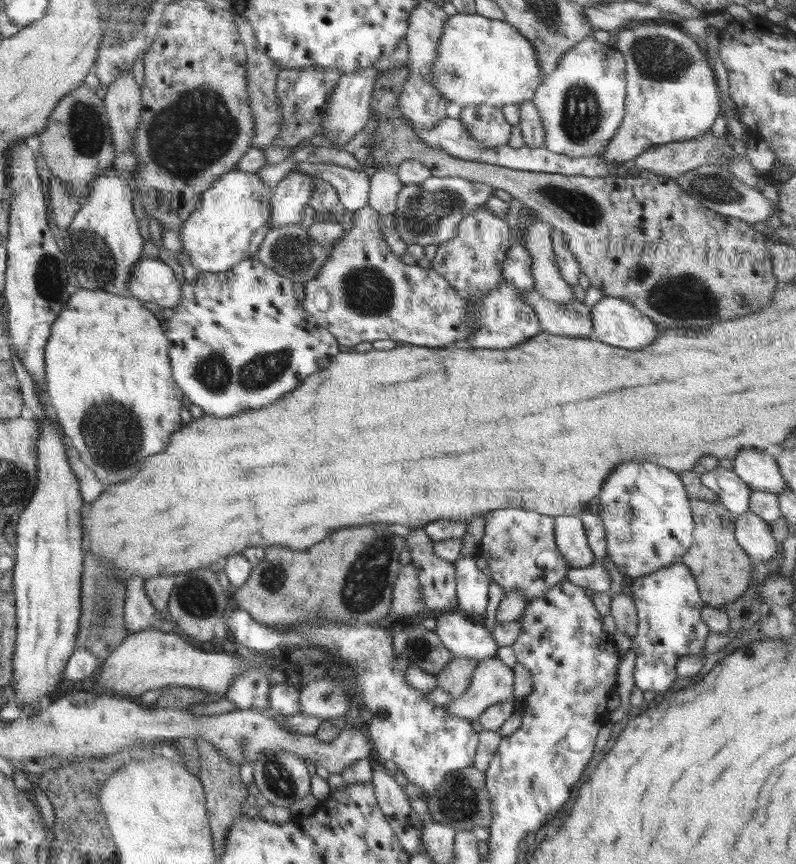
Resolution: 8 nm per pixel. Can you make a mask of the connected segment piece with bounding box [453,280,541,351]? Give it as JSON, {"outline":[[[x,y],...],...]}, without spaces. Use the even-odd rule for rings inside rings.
{"outline":[[[503,280],[499,286],[485,292],[483,296],[469,299],[469,319],[472,319],[477,326],[473,336],[467,336],[463,342],[454,342],[464,349],[487,348],[492,350],[506,350],[515,347],[525,340],[541,333],[540,323],[534,314],[532,307],[519,295],[520,290],[516,289],[510,282]]]}

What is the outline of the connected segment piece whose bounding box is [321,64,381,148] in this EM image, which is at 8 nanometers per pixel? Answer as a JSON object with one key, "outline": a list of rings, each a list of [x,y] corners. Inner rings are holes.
{"outline":[[[374,64],[351,73],[344,73],[329,98],[321,127],[325,130],[325,137],[330,140],[329,144],[335,148],[348,144],[356,136],[356,132],[360,132],[368,122],[370,101],[378,80],[377,76],[381,72],[373,66]]]}

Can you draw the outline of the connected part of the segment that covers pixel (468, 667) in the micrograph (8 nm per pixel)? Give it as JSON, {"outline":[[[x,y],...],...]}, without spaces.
{"outline":[[[451,657],[450,662],[436,675],[442,687],[453,699],[460,698],[470,686],[479,661],[470,657]]]}

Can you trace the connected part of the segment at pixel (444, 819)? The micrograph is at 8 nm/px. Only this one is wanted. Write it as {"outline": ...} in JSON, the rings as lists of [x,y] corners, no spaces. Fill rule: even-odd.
{"outline":[[[473,765],[446,775],[433,794],[425,801],[429,810],[426,821],[448,824],[456,831],[472,831],[478,826],[488,828],[491,825],[492,811],[485,787],[485,771]]]}

